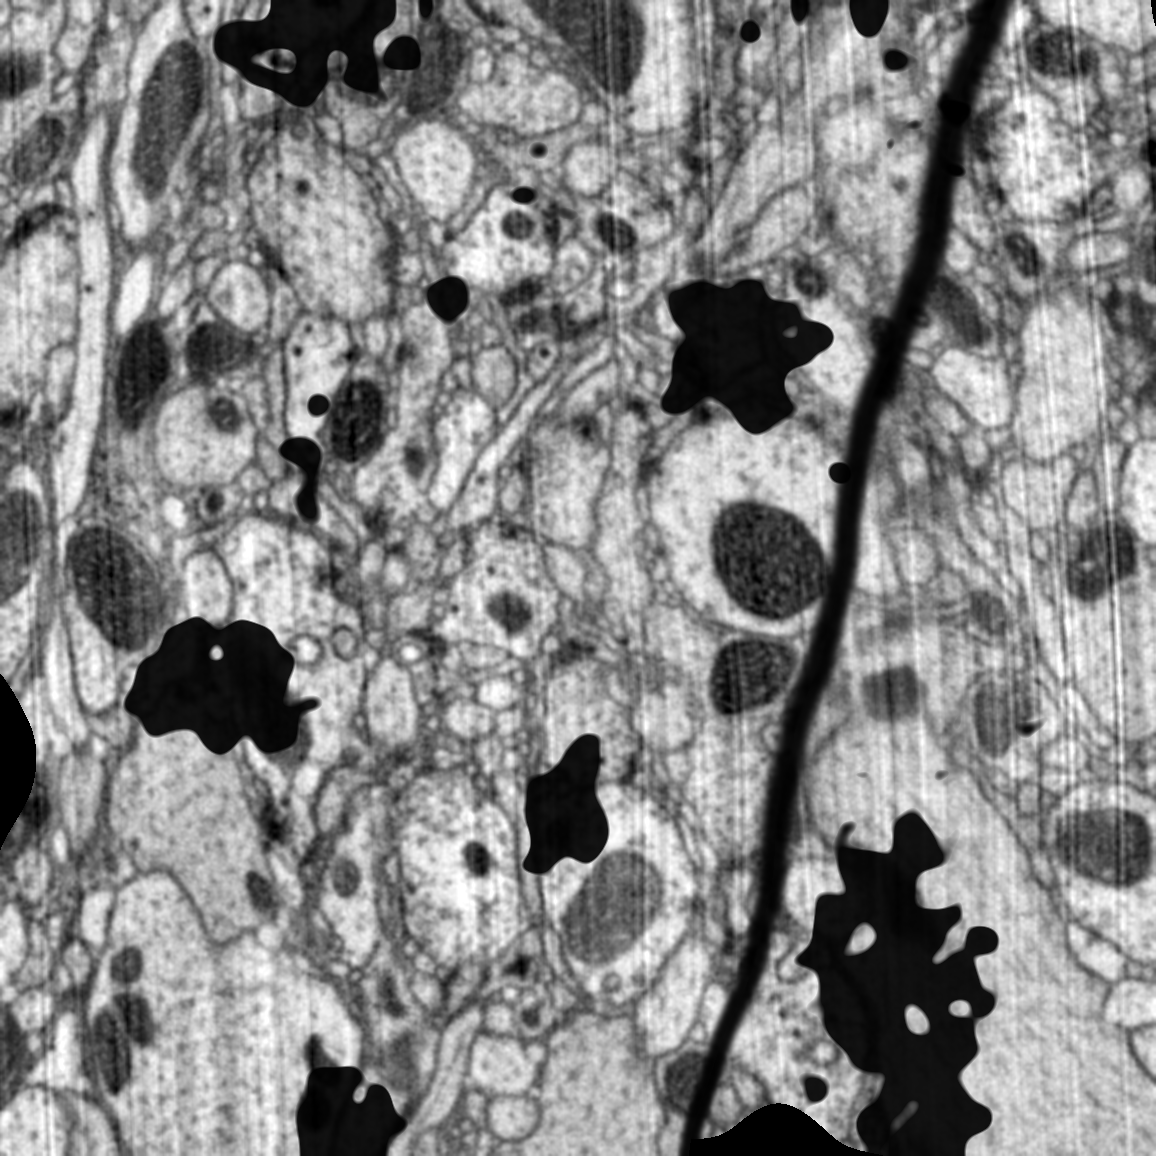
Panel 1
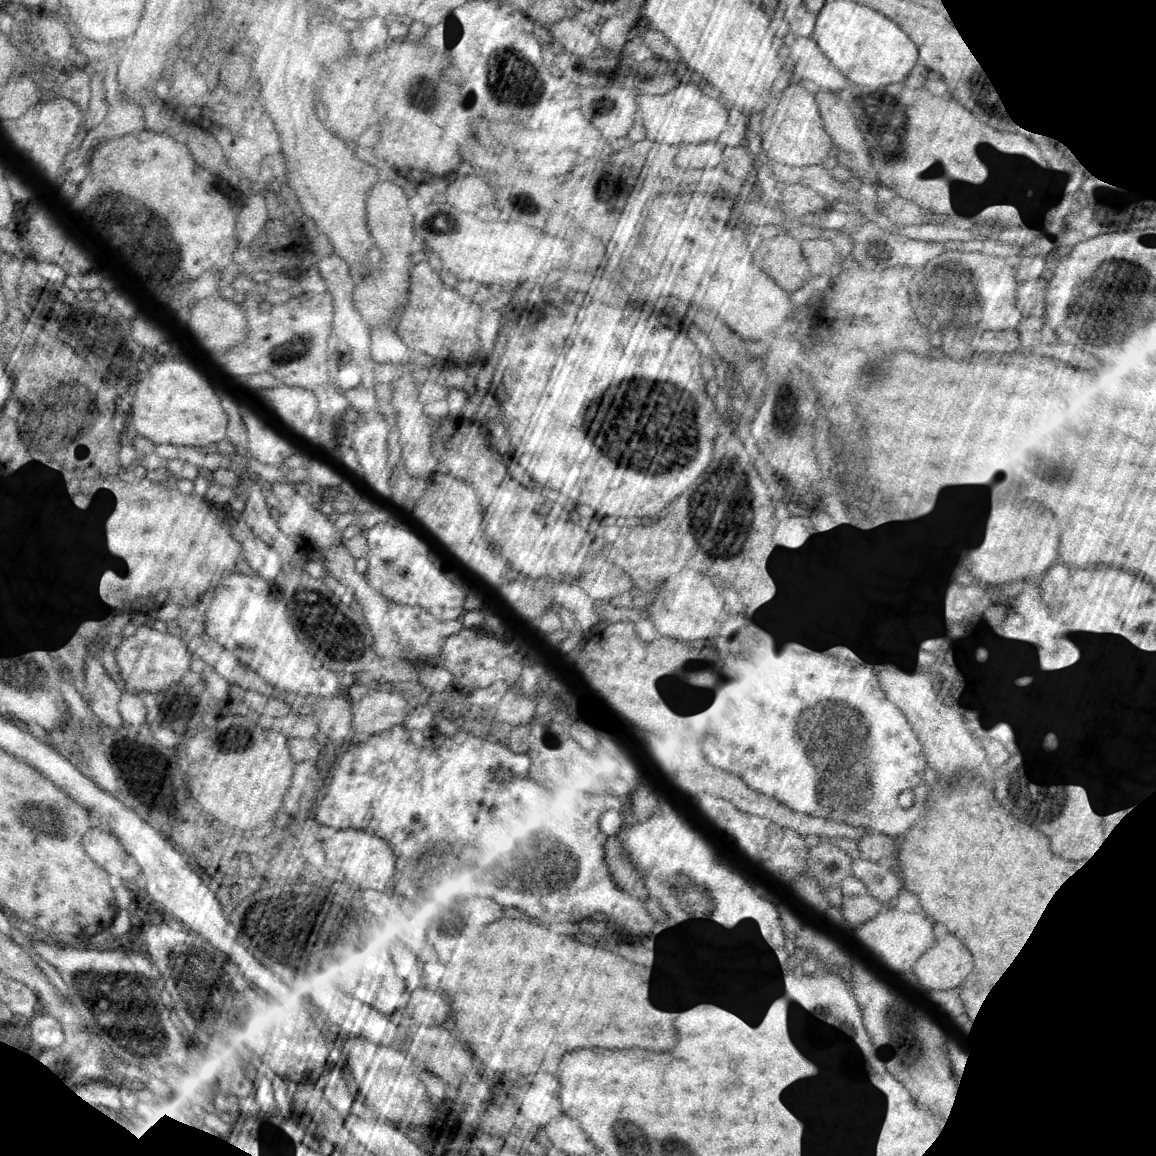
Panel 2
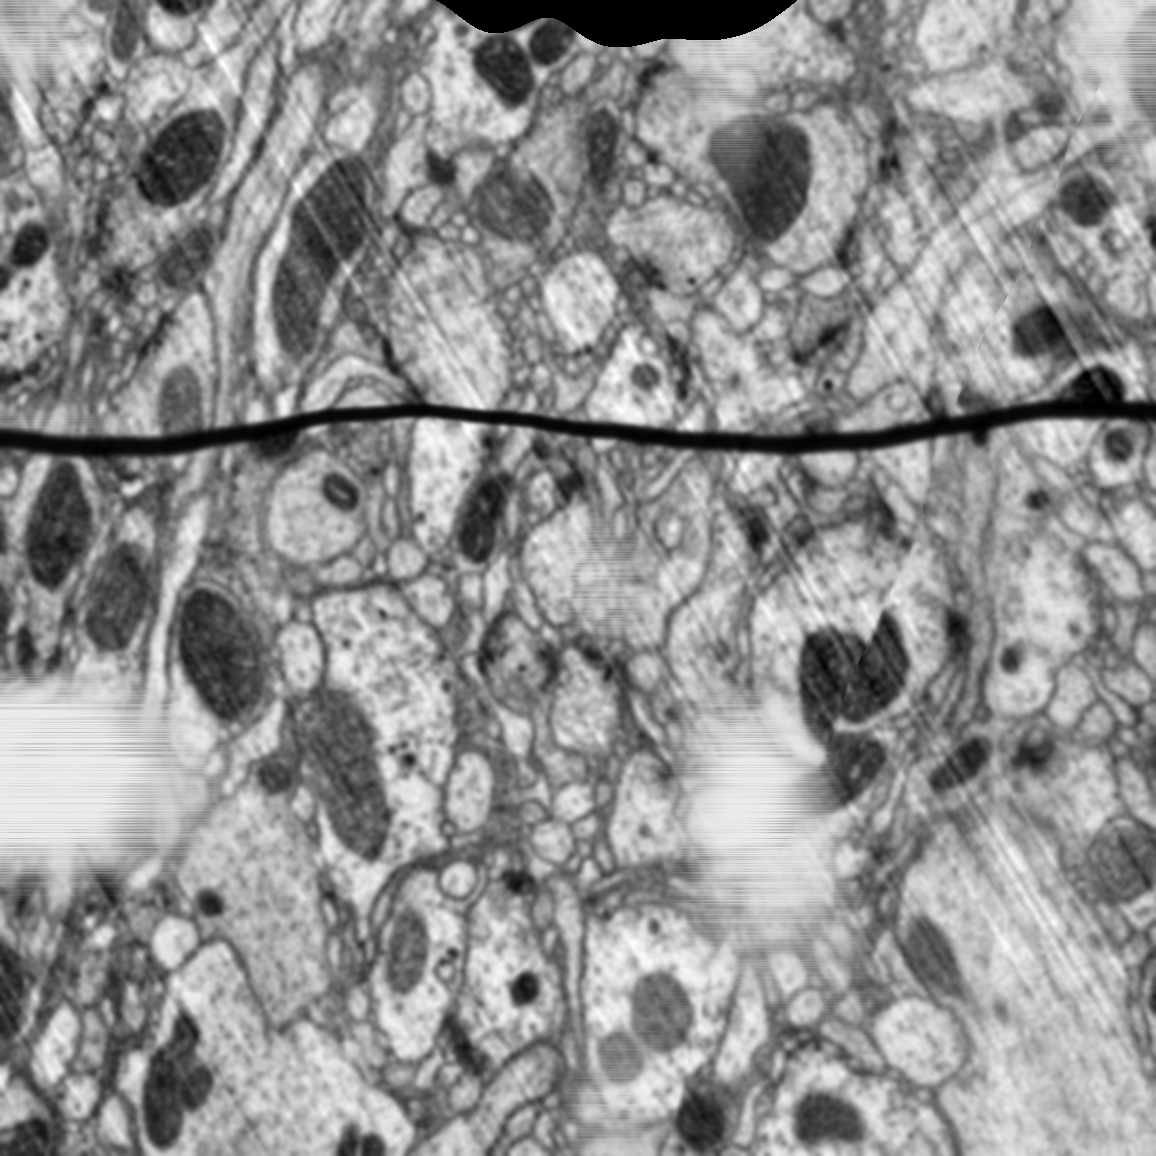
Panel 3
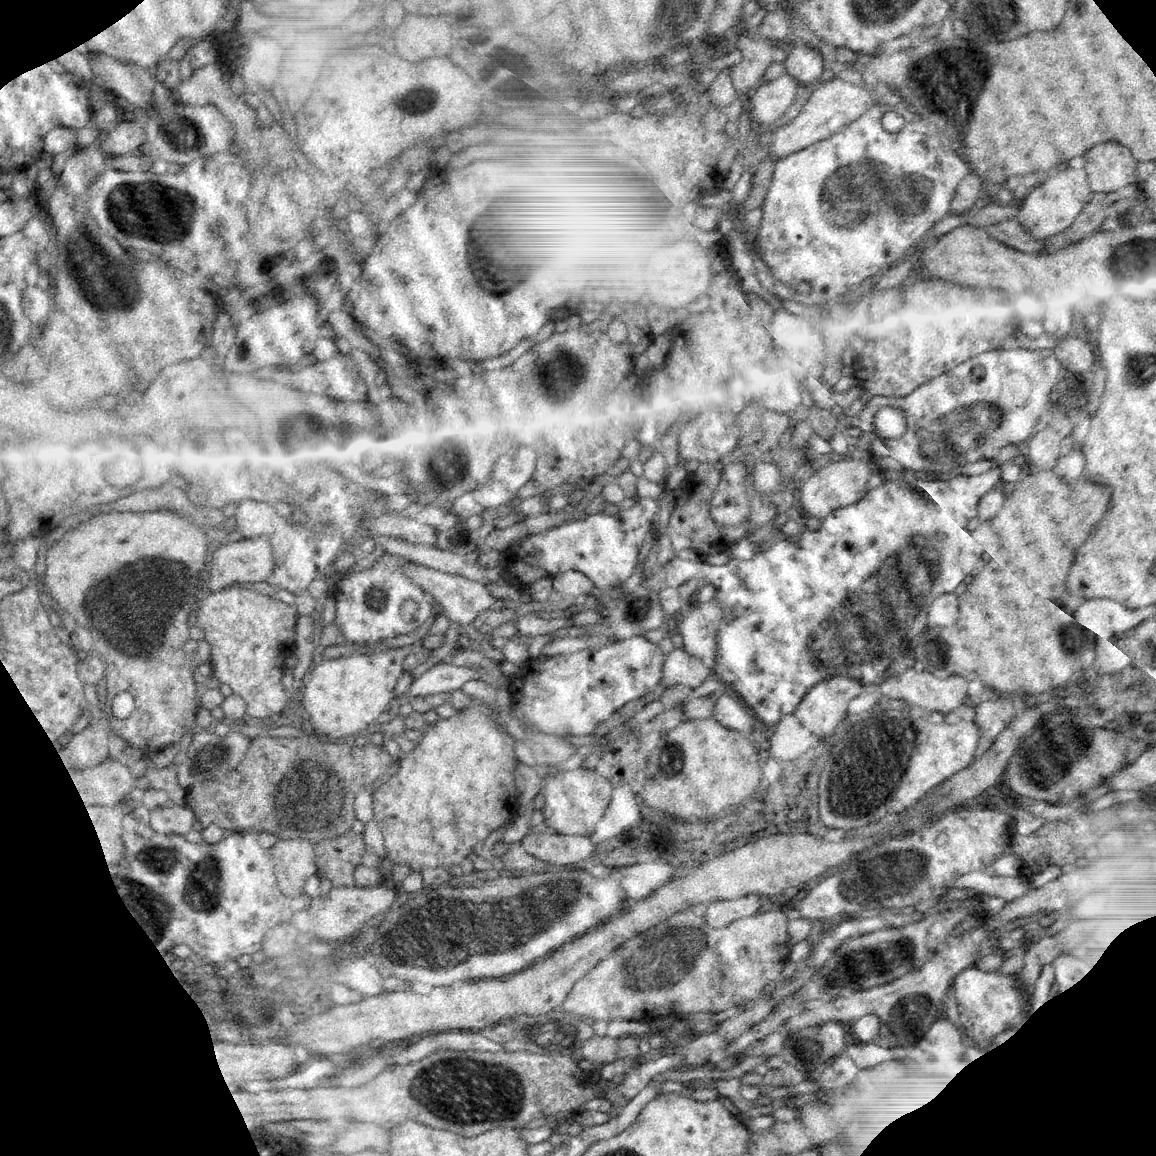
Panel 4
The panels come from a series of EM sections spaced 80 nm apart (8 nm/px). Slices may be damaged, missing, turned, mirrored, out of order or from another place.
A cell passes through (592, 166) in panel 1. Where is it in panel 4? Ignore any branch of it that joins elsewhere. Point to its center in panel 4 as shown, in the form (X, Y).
(244, 560)

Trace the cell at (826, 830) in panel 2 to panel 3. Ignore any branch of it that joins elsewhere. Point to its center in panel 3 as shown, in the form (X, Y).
(569, 912)

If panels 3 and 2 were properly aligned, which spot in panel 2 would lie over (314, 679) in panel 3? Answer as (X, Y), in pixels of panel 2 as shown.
(374, 855)

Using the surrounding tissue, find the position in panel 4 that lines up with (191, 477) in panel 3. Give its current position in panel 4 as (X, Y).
(753, 882)

